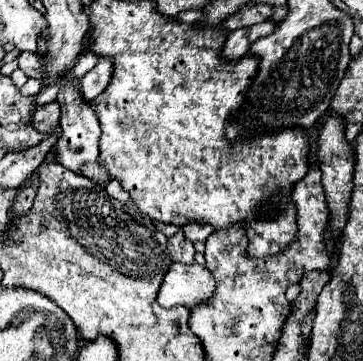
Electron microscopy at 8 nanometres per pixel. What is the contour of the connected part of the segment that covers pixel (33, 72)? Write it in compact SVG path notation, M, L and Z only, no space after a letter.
M22 52L18 62L20 62L20 68L26 72L28 78L36 78L38 82L44 82L44 78L40 78L40 58L36 54Z

